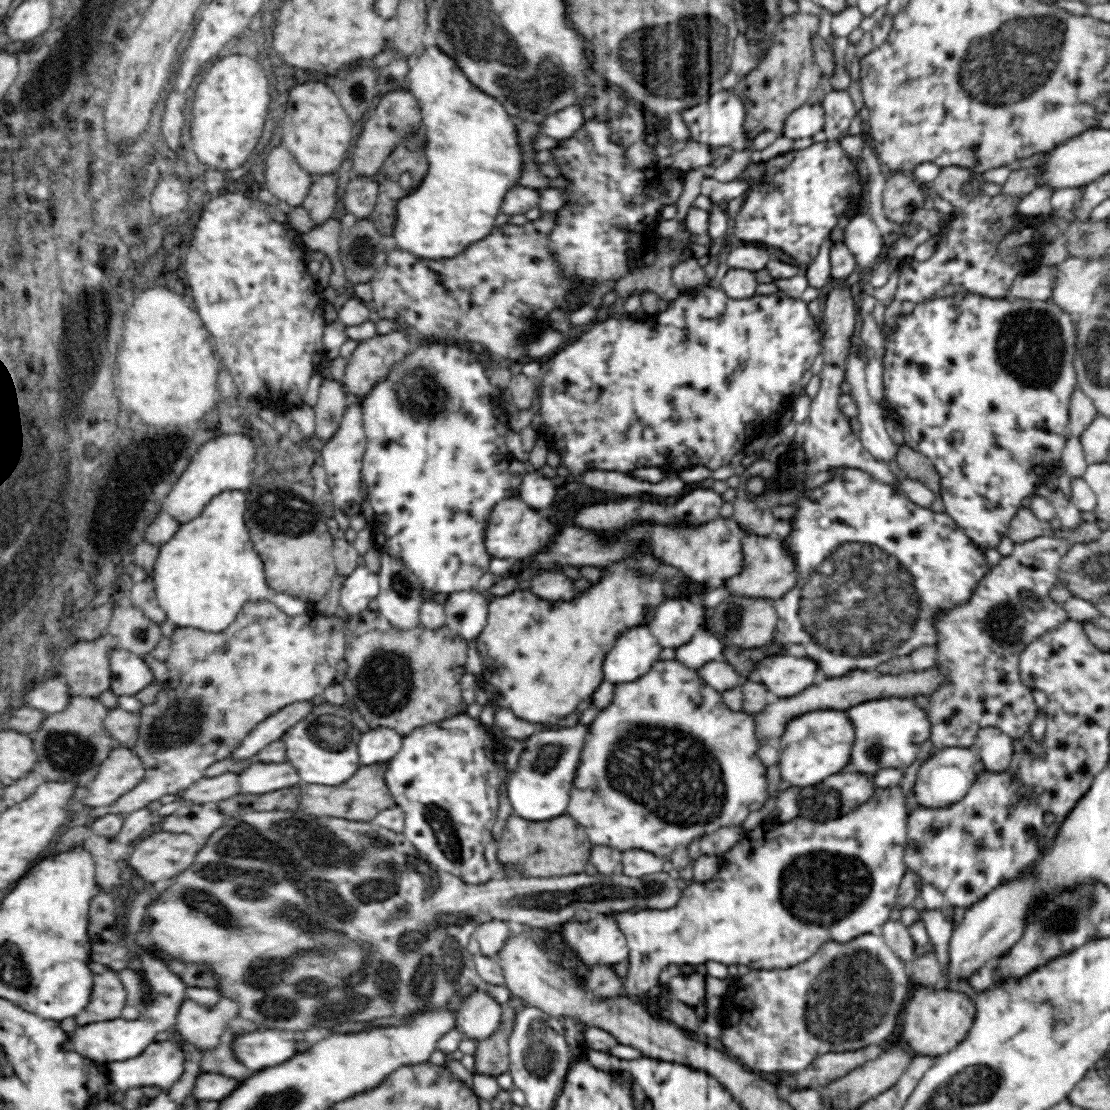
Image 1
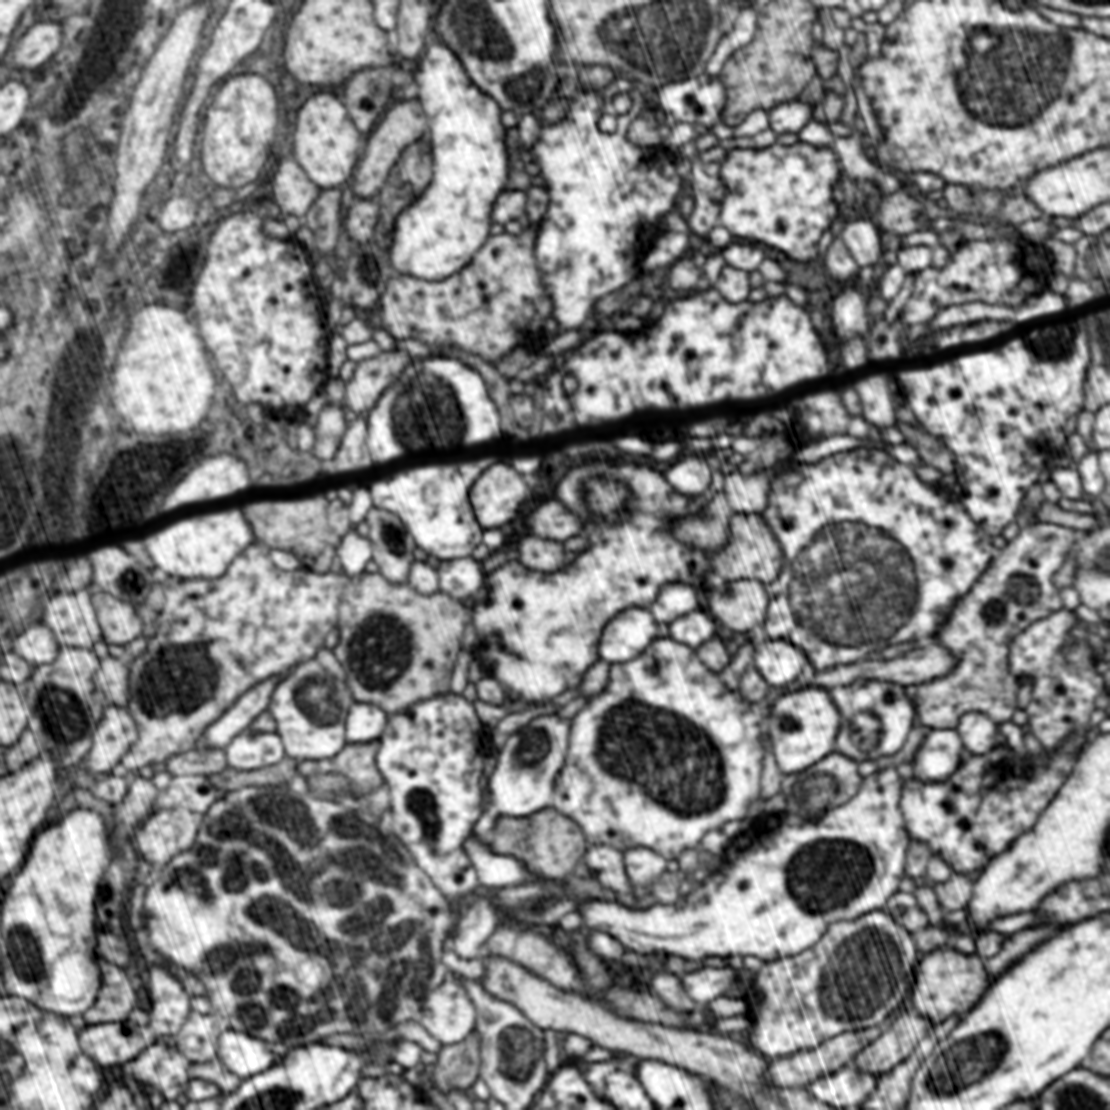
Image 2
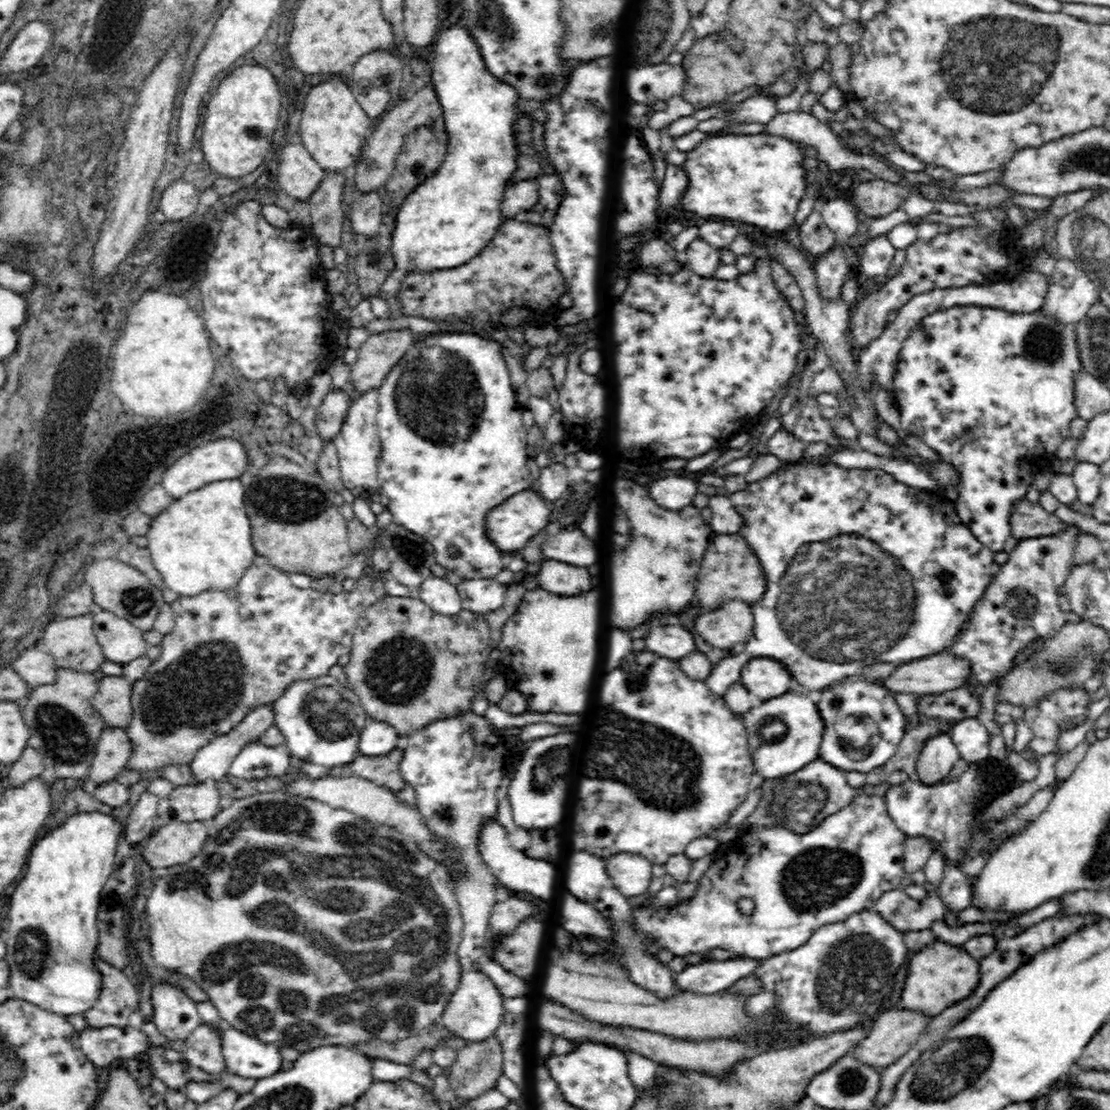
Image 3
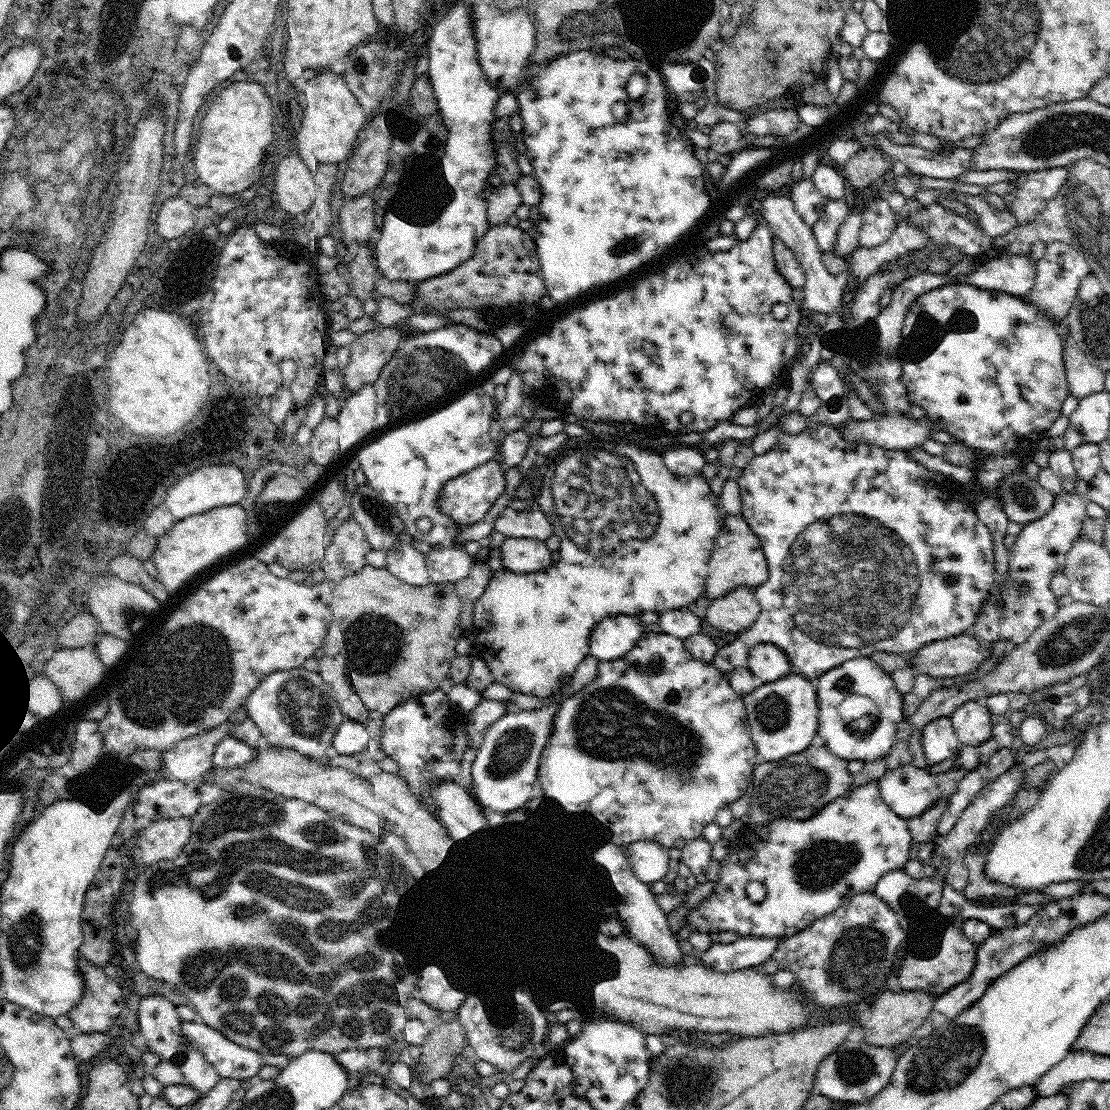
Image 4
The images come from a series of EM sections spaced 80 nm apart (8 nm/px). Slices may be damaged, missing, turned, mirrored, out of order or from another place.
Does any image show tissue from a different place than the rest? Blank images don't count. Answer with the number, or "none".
none

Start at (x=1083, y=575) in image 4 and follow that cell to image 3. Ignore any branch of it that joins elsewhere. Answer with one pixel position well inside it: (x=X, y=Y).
(x=1096, y=599)

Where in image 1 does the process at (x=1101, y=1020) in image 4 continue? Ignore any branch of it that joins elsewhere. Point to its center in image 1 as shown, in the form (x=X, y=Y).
(x=1092, y=1095)

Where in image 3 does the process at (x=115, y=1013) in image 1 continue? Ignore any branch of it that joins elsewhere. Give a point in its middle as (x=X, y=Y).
(x=119, y=1000)

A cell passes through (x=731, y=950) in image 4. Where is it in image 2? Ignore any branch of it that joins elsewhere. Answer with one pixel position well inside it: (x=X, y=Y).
(x=708, y=984)

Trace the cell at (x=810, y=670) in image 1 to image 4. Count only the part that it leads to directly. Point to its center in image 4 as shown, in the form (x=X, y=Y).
(x=766, y=661)

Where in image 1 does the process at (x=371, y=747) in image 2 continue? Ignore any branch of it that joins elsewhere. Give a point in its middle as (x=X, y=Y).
(x=360, y=799)

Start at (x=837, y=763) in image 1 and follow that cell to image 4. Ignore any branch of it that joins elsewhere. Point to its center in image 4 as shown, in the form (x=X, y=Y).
(x=782, y=717)

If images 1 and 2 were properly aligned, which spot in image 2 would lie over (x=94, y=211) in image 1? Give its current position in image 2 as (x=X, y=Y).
(x=106, y=231)

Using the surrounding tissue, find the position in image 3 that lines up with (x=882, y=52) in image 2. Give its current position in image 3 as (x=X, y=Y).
(x=870, y=41)

